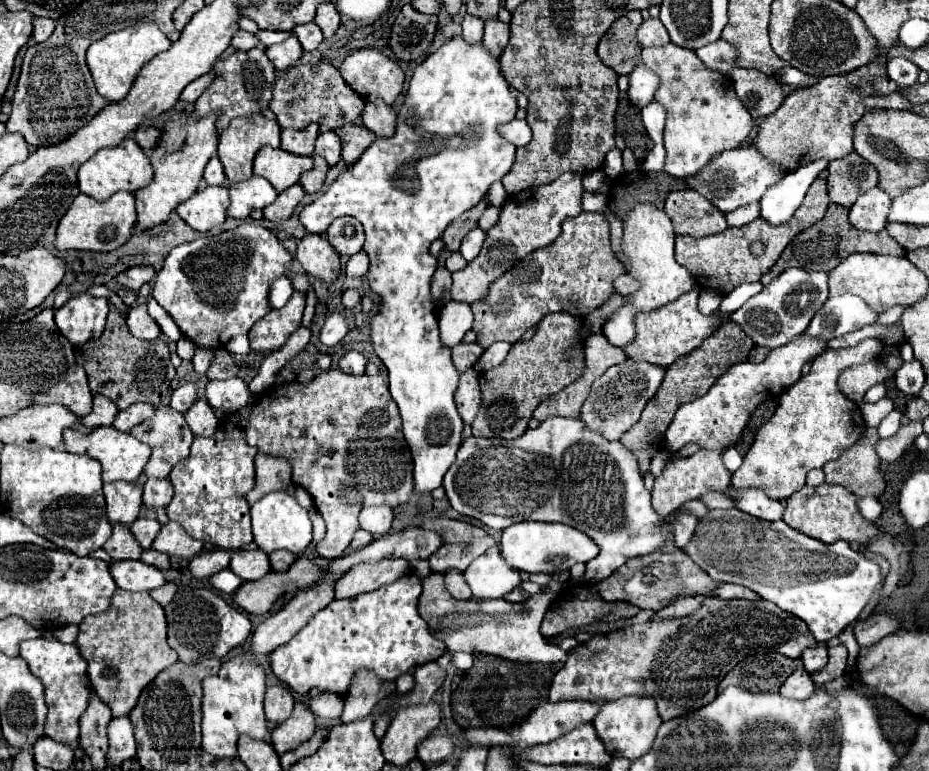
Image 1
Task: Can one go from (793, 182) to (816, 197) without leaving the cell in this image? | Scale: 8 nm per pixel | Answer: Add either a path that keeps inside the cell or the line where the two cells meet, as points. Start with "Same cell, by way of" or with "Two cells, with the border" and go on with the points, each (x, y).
Two cells, with the border (760, 218), (774, 225), (786, 223), (802, 204), (810, 185), (818, 178)

